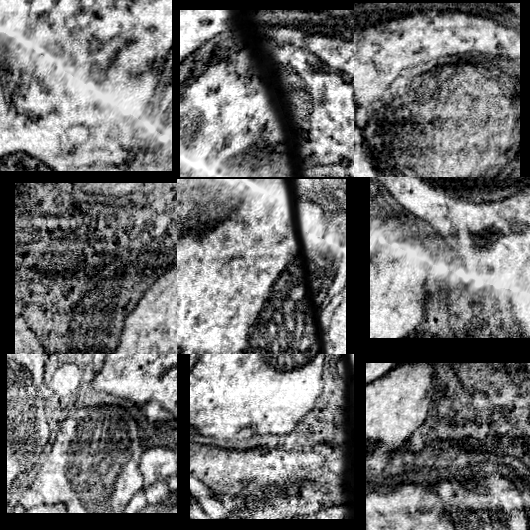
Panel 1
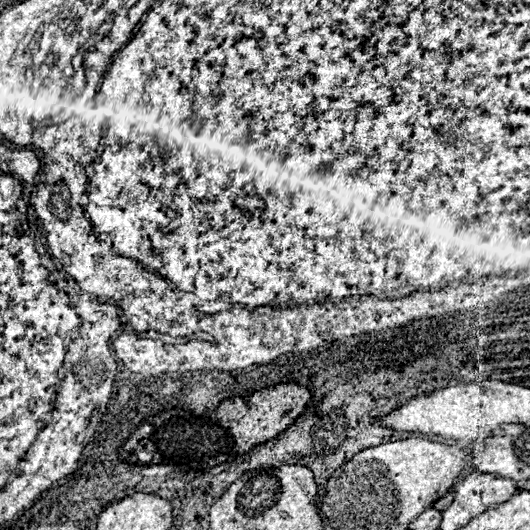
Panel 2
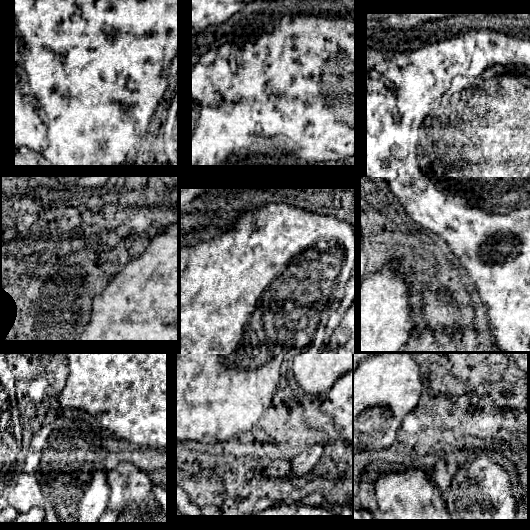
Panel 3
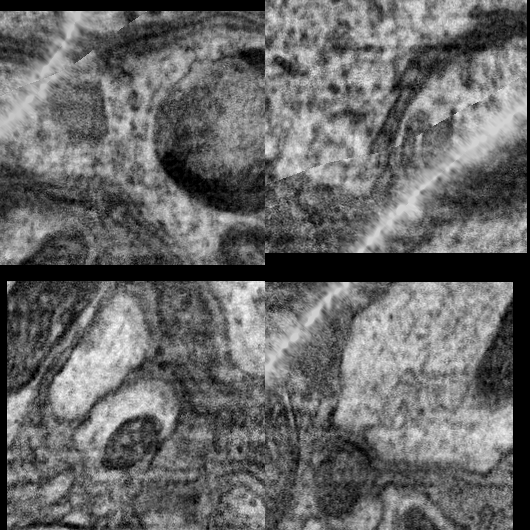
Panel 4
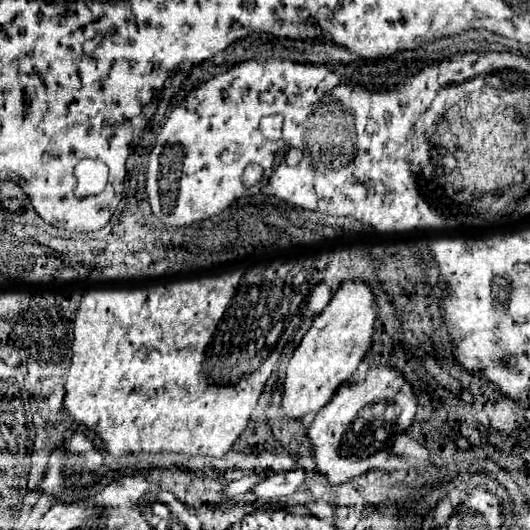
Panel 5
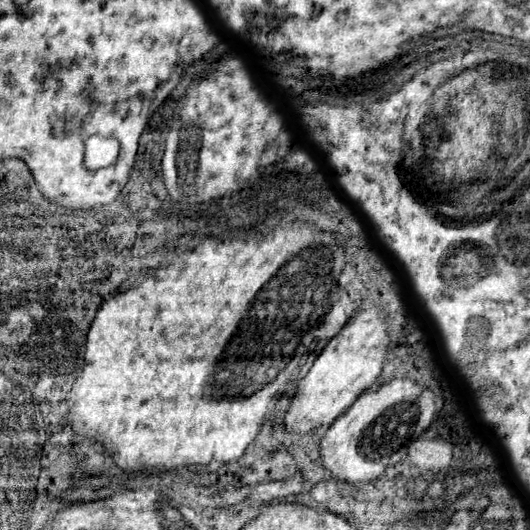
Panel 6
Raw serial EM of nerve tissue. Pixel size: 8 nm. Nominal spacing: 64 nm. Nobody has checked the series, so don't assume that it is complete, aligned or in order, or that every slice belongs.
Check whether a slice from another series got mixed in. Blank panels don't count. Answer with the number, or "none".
2

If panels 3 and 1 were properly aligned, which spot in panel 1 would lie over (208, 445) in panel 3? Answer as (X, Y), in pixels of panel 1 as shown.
(241, 449)

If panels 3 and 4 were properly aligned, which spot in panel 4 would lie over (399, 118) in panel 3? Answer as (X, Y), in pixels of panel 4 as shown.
(137, 104)

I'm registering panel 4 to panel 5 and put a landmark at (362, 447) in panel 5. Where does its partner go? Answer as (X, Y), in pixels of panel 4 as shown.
(121, 461)

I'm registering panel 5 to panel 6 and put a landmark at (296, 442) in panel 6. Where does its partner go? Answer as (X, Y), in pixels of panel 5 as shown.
(279, 441)

